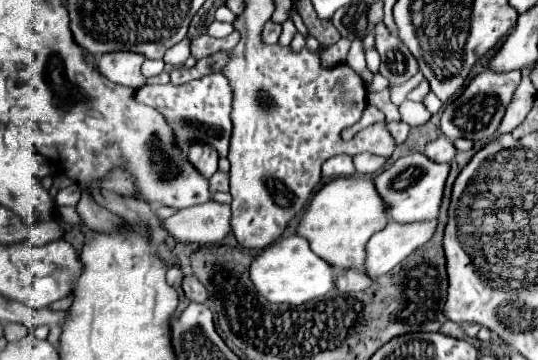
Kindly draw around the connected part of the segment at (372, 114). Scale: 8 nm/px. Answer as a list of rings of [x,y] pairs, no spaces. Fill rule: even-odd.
[[[367,107],[367,109],[363,111],[361,121],[359,121],[359,123],[355,123],[355,125],[351,127],[351,131],[353,131],[353,133],[357,133],[357,131],[361,131],[361,129],[369,127],[369,125],[383,123],[383,121],[385,121],[385,117],[383,117],[383,113],[381,113],[379,109],[375,109],[375,107]]]

